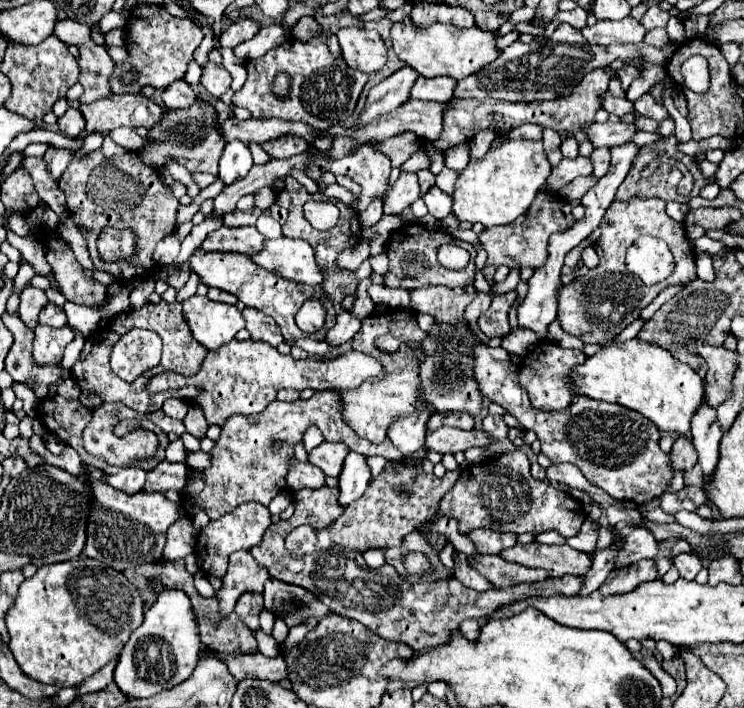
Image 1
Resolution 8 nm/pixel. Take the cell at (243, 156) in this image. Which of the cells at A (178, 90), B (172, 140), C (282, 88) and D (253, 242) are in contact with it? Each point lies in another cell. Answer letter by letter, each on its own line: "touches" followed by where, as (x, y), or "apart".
A: apart
B: touches (219, 158)
C: apart
D: apart

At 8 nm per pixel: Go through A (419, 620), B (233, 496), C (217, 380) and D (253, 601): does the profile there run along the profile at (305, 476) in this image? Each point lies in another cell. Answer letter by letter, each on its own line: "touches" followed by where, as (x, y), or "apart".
A: touches (308, 487)
B: touches (288, 473)
C: apart
D: apart

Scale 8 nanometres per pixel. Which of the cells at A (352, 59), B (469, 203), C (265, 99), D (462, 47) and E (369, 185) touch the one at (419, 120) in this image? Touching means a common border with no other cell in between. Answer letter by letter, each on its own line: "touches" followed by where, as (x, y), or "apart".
A: apart
B: apart
C: touches (335, 125)
D: apart
E: touches (368, 142)

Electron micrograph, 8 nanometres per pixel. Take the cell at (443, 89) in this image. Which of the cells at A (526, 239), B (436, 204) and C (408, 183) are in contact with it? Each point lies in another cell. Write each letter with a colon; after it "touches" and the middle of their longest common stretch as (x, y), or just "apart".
A: apart
B: apart
C: apart

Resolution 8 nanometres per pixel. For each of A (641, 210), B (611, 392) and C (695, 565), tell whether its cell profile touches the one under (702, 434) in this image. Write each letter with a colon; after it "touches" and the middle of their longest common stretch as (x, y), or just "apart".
A: apart
B: touches (692, 419)
C: apart

